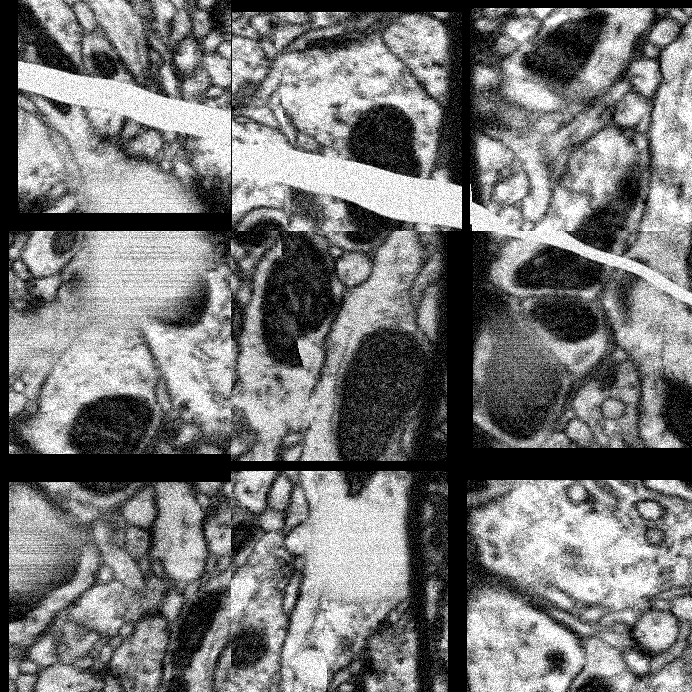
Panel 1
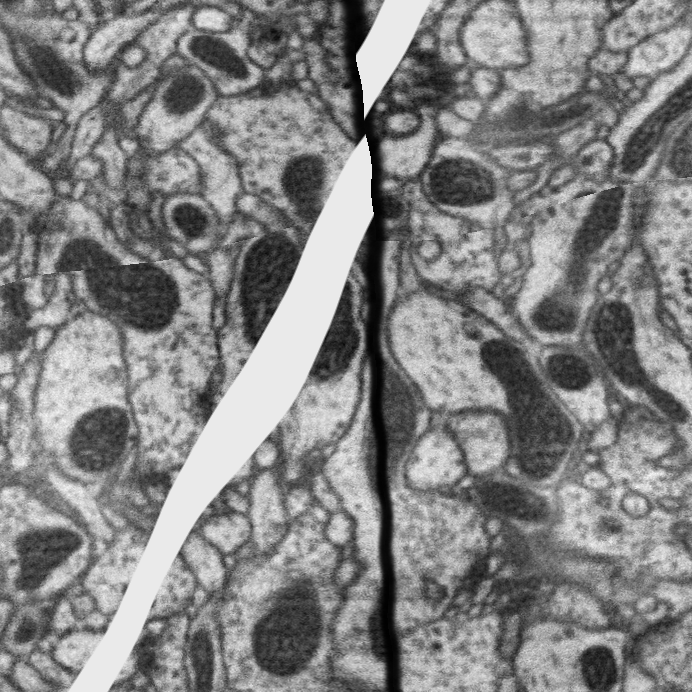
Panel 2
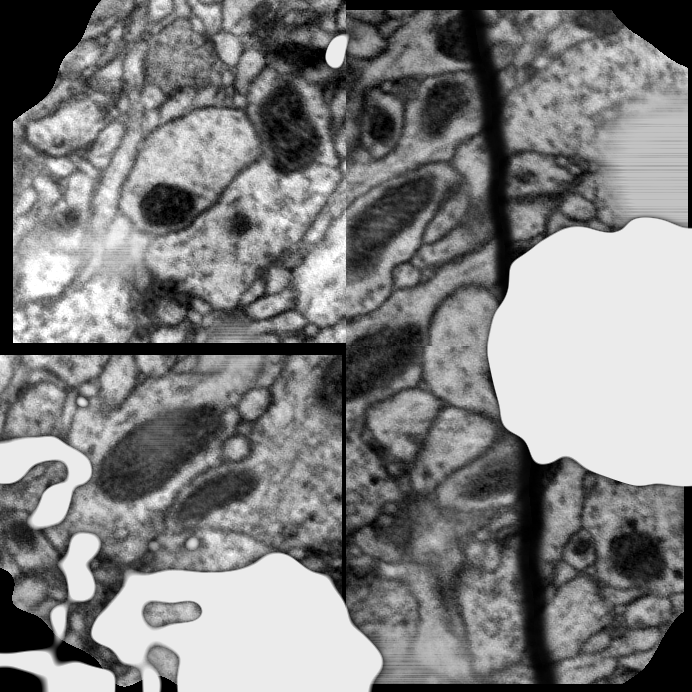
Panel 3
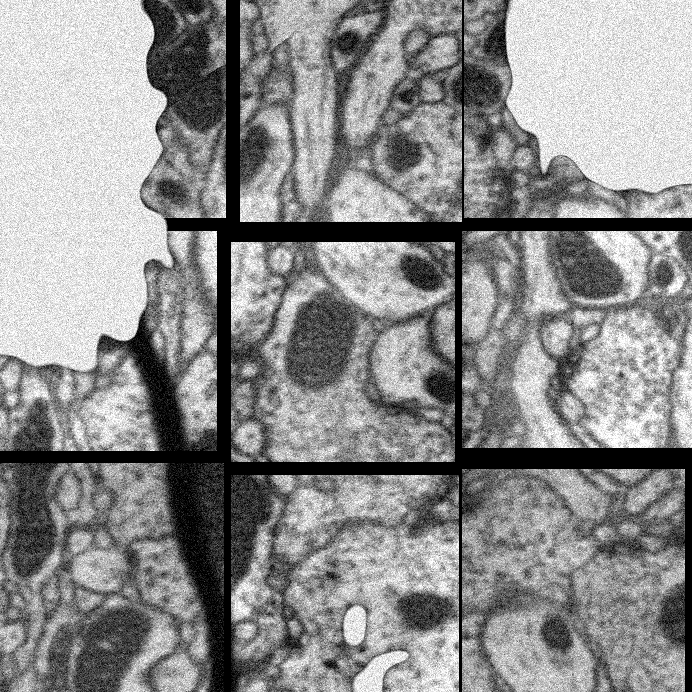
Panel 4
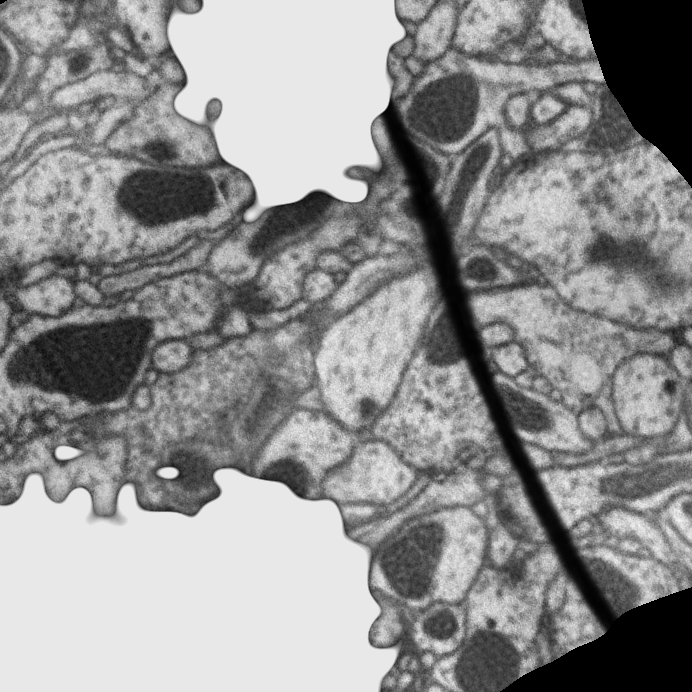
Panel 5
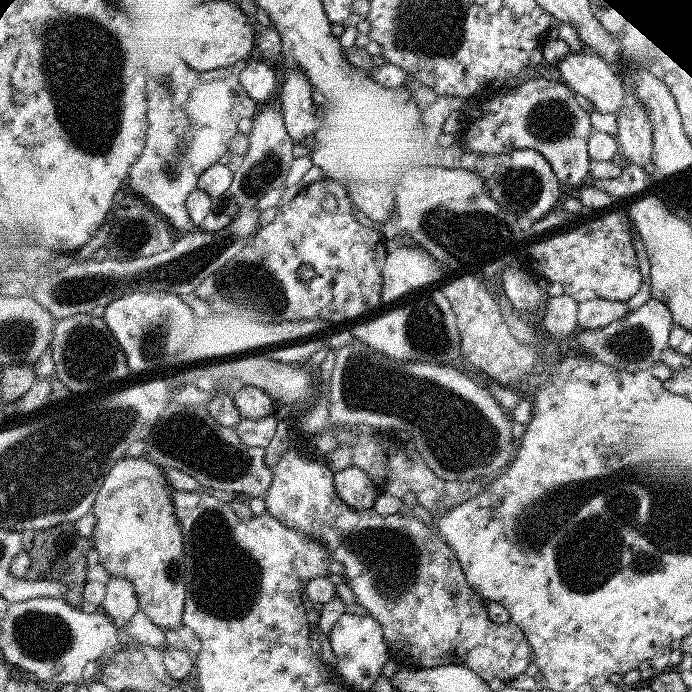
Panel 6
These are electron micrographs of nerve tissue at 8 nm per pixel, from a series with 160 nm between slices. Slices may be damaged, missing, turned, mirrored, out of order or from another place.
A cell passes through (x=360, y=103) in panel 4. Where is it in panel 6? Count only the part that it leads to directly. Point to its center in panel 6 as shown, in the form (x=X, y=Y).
(x=194, y=116)

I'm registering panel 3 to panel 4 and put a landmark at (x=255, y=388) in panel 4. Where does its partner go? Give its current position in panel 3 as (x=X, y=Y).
(x=303, y=362)

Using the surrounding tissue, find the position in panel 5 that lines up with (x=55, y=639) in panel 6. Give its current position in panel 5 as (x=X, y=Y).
(x=159, y=20)

